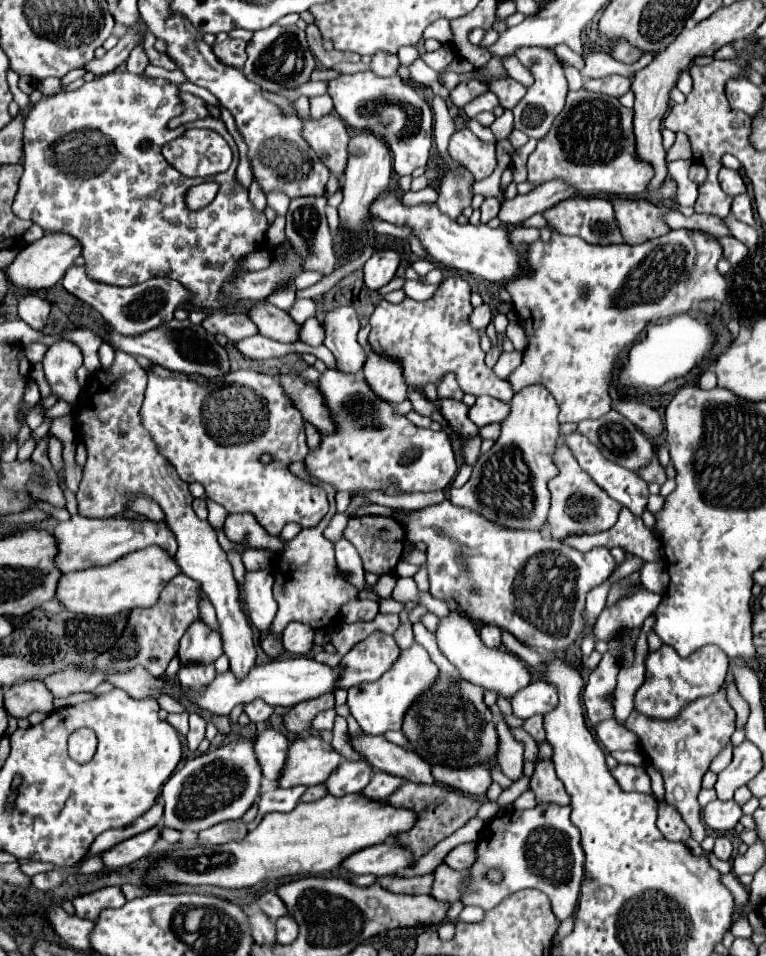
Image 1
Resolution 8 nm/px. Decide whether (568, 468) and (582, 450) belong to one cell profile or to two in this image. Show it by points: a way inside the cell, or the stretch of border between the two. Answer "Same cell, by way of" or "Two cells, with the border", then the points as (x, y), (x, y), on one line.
Two cells, with the border (562, 442), (573, 453), (579, 466), (593, 478), (594, 483), (603, 488), (613, 500), (620, 502), (622, 507)

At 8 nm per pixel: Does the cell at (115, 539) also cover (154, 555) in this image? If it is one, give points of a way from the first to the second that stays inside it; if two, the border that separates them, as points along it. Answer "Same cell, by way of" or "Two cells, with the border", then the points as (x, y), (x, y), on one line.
Two cells, with the border (117, 561), (123, 556), (128, 556), (131, 552), (144, 550), (152, 545), (161, 546), (161, 548), (170, 552), (170, 555), (174, 555)

